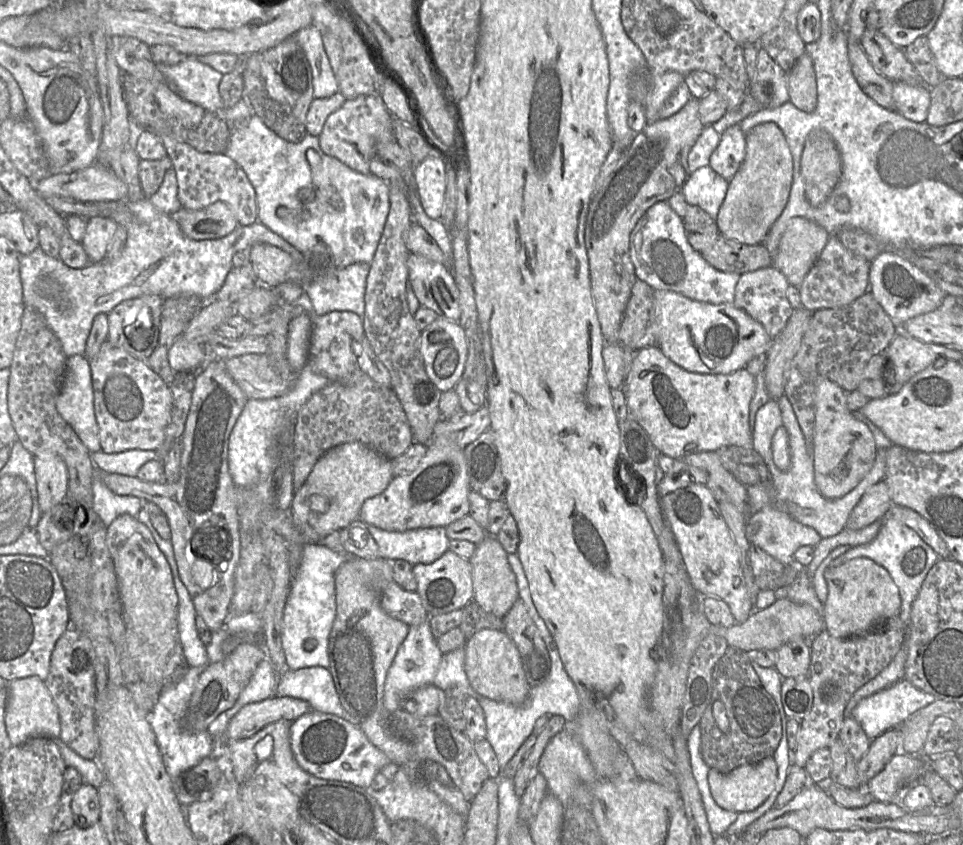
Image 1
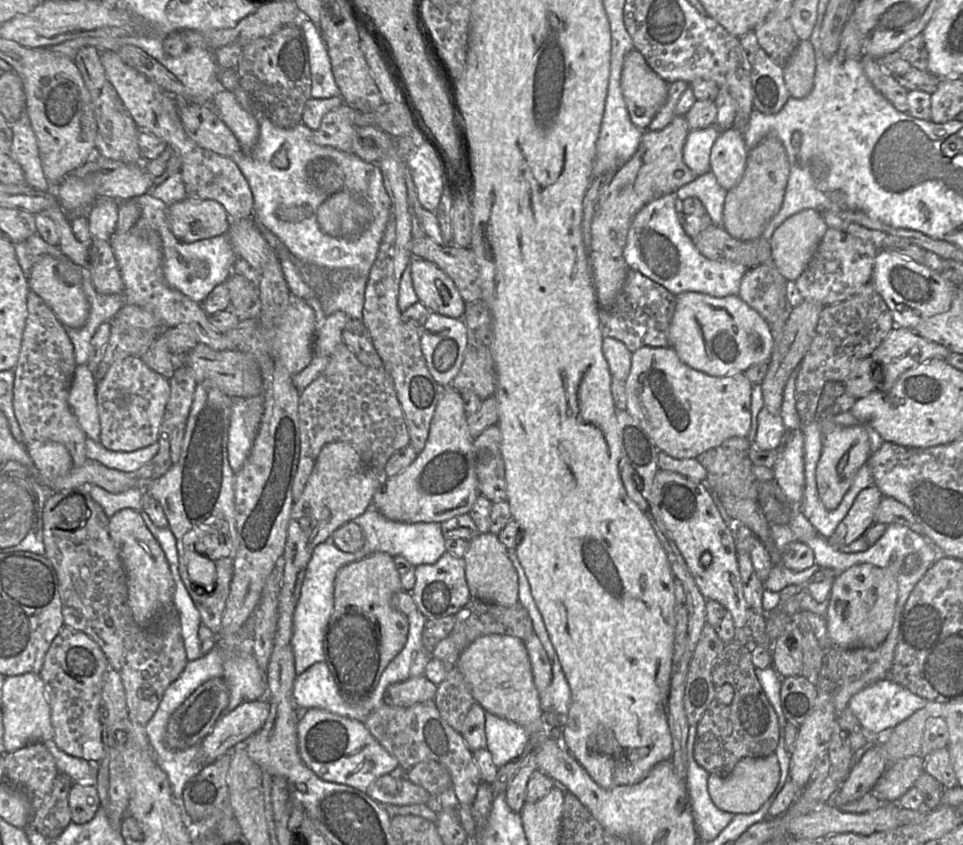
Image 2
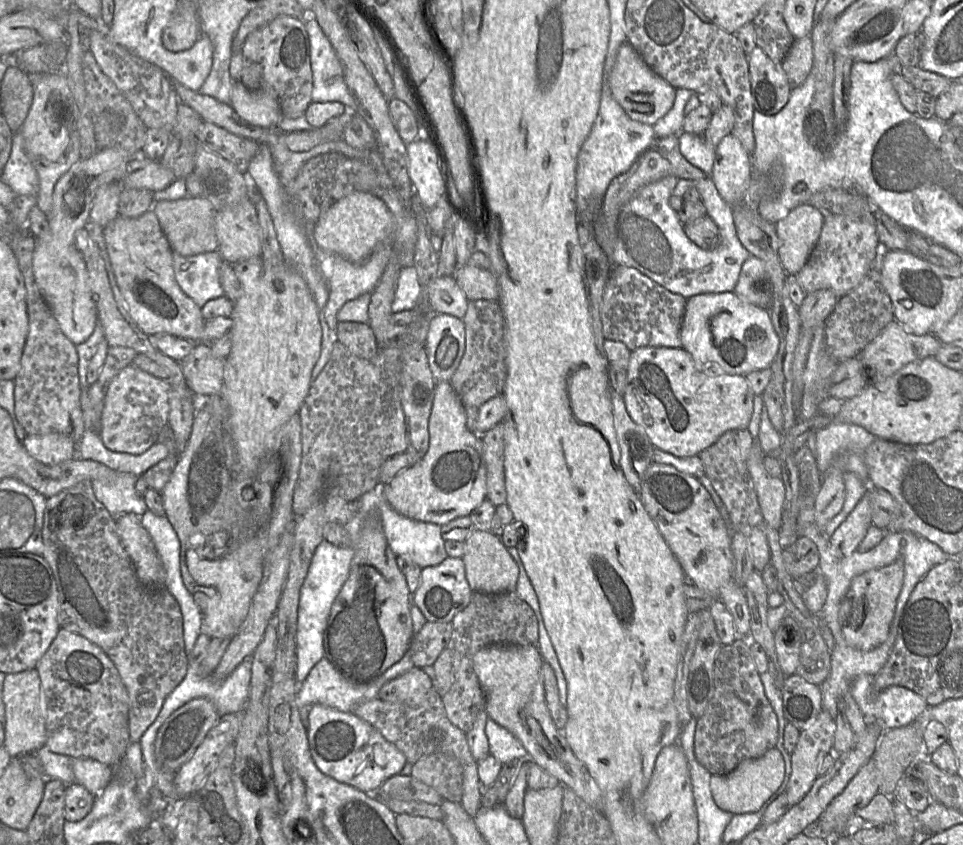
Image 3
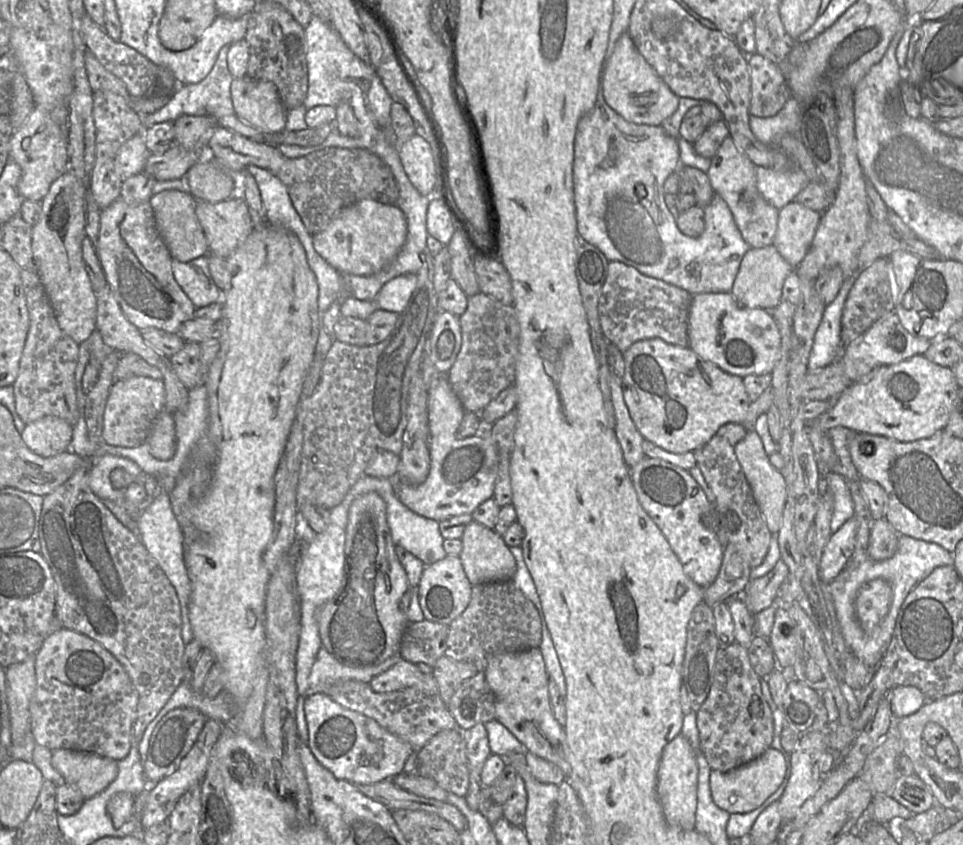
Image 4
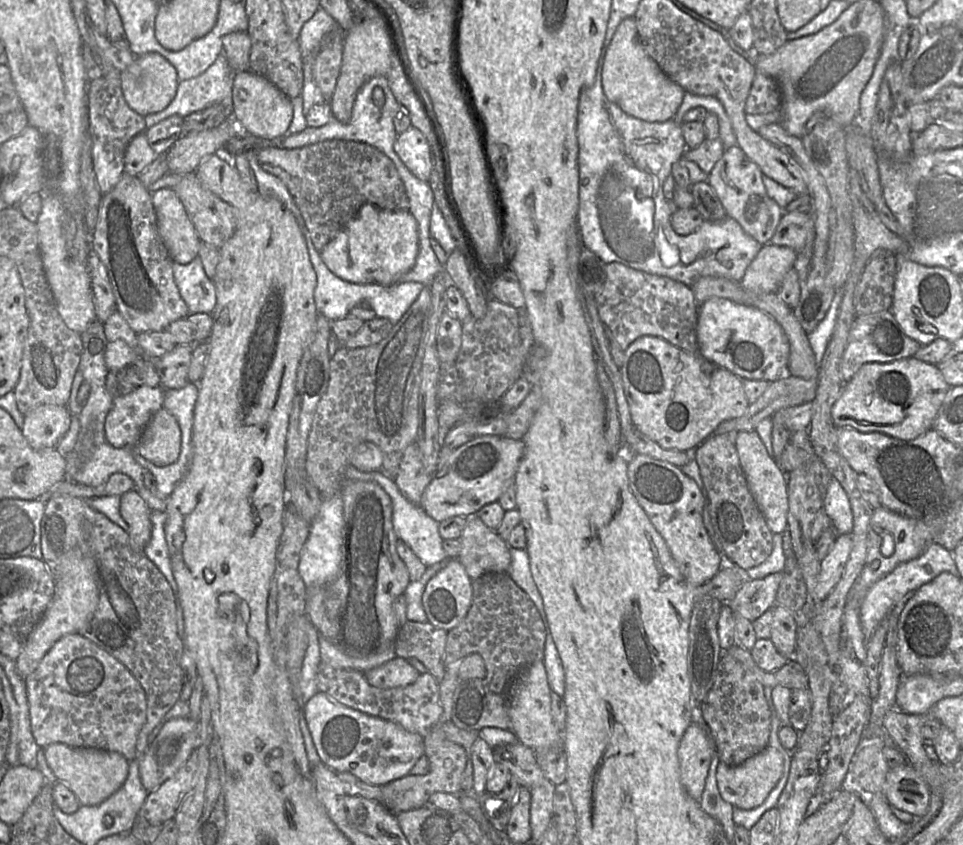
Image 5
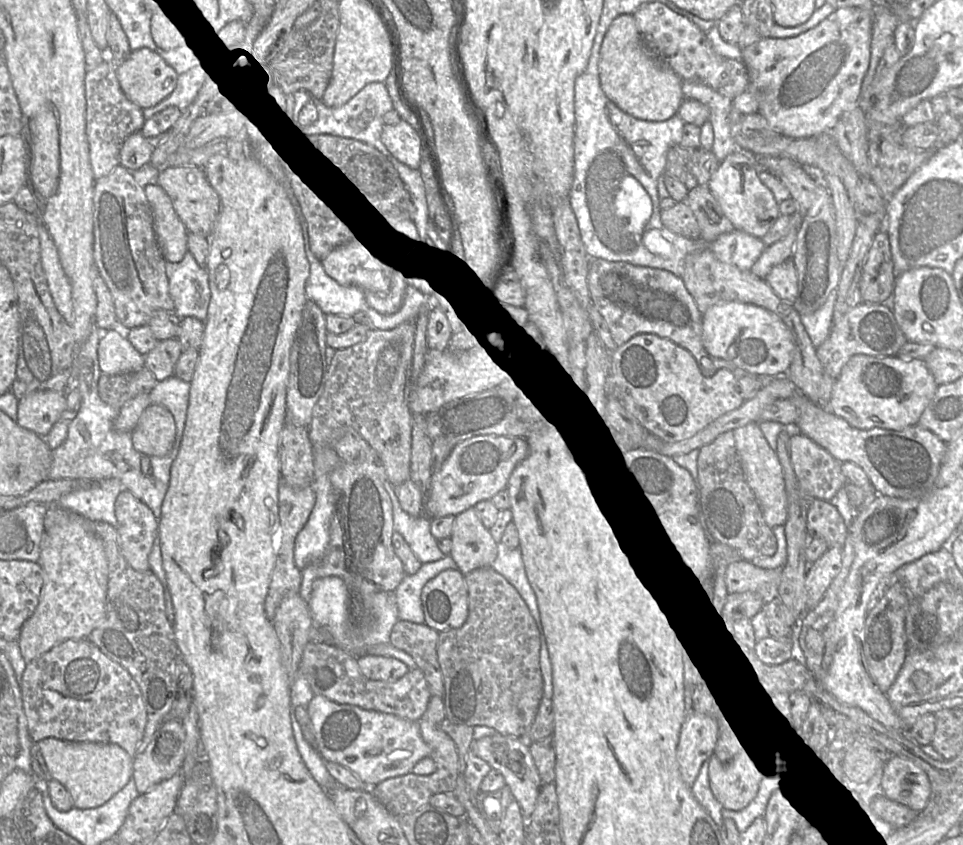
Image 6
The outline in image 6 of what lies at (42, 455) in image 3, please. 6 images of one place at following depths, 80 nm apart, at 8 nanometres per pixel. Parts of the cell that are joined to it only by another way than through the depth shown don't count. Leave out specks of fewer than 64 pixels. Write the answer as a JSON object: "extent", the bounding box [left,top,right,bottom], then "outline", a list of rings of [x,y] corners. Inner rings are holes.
{"extent":[18,391,66,437],"outline":[[[34,391],[18,400],[18,424],[45,437],[66,410],[66,392]]]}

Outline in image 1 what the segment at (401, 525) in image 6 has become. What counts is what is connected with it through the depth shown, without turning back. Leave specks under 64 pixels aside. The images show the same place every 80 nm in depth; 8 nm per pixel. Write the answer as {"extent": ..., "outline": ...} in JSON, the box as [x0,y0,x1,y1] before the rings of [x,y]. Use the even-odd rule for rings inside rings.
{"extent":[367,525,449,565],"outline":[[[367,525],[367,529],[379,548],[379,558],[389,561],[402,559],[411,565],[430,564],[449,548],[449,538],[444,527],[397,532]]]}

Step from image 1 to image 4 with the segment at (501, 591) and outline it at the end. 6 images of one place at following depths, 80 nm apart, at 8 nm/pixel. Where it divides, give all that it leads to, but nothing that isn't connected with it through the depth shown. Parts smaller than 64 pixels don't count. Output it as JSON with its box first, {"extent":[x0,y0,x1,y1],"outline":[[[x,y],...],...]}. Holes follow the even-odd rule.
{"extent":[459,520,516,584],"outline":[[[472,520],[461,537],[459,554],[470,584],[512,581],[516,561],[502,537],[493,529]]]}

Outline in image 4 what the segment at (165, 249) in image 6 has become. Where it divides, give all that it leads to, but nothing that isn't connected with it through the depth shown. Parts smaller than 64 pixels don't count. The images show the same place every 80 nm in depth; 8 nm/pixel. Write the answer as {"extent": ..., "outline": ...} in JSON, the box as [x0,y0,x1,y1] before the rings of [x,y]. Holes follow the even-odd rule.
{"extent":[150,189,210,262],"outline":[[[176,189],[164,190],[153,194],[150,204],[155,214],[160,235],[173,259],[189,262],[210,253],[206,236],[195,212],[197,200],[191,194]]]}

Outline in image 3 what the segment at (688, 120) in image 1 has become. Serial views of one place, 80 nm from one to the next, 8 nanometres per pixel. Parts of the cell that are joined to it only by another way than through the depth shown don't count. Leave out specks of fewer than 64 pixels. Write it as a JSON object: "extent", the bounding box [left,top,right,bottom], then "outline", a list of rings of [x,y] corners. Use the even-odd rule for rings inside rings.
{"extent":[595,134,707,224],"outline":[[[672,134],[665,137],[656,137],[652,145],[646,149],[633,162],[631,167],[622,174],[615,177],[609,184],[595,222],[605,224],[617,224],[621,208],[644,186],[658,181],[667,176],[674,176],[677,179],[697,181],[707,175],[699,168],[689,163],[681,154],[679,149],[679,135]]]}

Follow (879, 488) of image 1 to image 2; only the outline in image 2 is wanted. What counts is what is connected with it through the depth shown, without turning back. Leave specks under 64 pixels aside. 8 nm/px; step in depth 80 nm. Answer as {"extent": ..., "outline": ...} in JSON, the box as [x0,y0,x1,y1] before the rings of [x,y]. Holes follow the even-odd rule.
{"extent":[828,485,882,549],"outline":[[[875,485],[862,490],[835,532],[828,538],[829,543],[840,549],[861,538],[875,522],[882,497],[882,492]]]}

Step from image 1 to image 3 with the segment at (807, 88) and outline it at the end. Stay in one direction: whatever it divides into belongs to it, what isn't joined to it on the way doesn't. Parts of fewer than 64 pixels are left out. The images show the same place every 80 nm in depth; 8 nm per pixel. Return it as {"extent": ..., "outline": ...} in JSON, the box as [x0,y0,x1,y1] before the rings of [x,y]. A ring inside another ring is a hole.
{"extent":[782,37,814,87],"outline":[[[811,37],[795,39],[782,62],[782,68],[793,87],[801,85],[811,73],[814,63]]]}

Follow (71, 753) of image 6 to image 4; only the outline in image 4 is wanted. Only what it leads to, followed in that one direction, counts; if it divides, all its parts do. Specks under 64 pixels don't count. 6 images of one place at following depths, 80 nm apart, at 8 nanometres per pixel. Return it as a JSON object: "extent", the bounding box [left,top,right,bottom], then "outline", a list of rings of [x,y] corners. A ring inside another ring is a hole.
{"extent":[51,748,118,799],"outline":[[[64,748],[51,751],[53,767],[85,799],[102,792],[118,774],[118,761],[113,759]]]}

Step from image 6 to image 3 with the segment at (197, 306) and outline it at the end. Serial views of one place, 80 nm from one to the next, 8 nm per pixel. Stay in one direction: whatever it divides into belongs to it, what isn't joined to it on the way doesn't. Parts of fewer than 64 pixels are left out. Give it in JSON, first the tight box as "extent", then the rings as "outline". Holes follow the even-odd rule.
{"extent":[173,250,224,308],"outline":[[[218,250],[201,253],[194,256],[182,256],[173,251],[173,270],[177,283],[182,291],[189,296],[194,303],[201,308],[209,300],[224,295],[219,281],[219,266],[223,262]]]}

